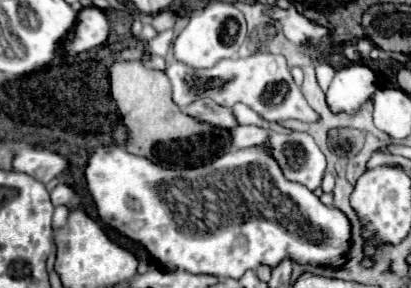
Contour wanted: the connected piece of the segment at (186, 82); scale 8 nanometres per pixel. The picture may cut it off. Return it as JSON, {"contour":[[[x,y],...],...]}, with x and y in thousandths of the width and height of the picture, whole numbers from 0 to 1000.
{"contour":[[[635,181],[616,188],[606,201],[572,201],[572,208],[538,208],[528,229],[504,243],[479,243],[465,229],[450,229],[445,215],[426,215],[406,229],[401,257],[416,278],[421,299],[421,347],[431,368],[455,368],[460,354],[479,347],[479,333],[513,340],[547,368],[572,368],[577,354],[606,368],[645,417],[684,424],[703,410],[723,410],[737,424],[766,424],[776,403],[747,368],[732,306],[718,292],[698,208],[674,188]]]}

